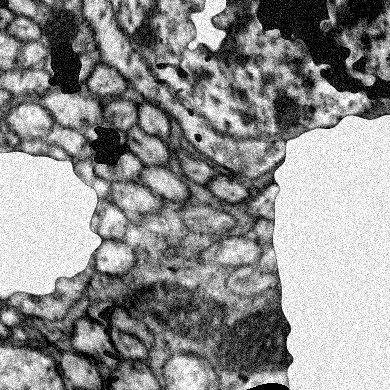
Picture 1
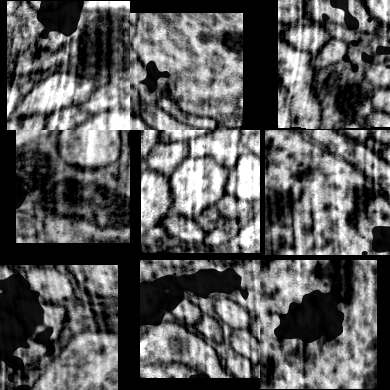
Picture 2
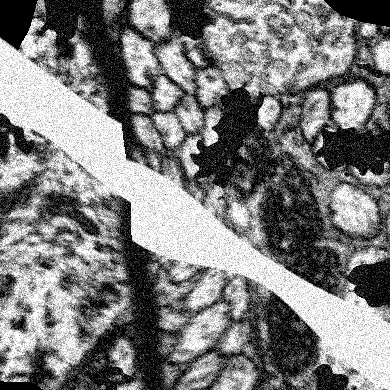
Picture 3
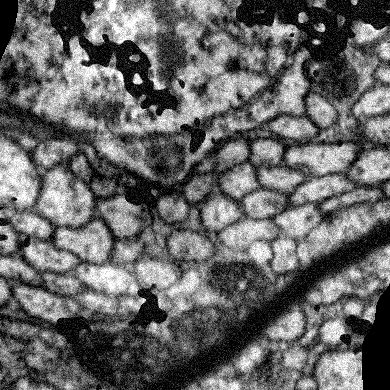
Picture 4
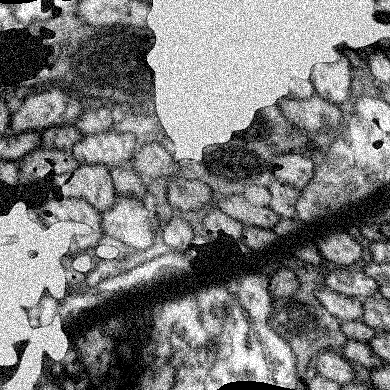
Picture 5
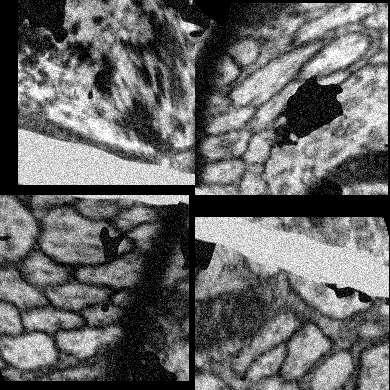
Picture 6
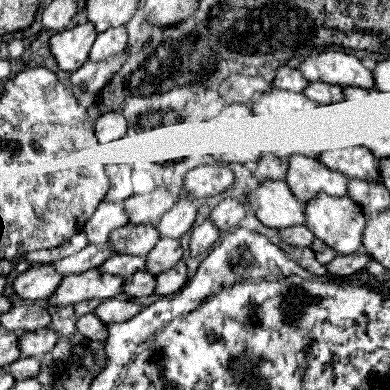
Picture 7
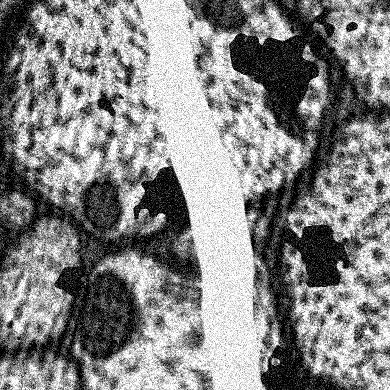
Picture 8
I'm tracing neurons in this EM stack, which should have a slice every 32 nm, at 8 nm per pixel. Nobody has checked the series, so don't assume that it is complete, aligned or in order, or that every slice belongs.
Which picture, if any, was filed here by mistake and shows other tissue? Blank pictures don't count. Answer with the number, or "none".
8

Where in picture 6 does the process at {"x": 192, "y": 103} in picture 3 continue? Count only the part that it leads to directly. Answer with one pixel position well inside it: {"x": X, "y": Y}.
{"x": 223, "y": 146}

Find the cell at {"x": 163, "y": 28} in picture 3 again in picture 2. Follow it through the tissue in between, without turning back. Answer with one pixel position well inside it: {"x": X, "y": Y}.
{"x": 388, "y": 6}

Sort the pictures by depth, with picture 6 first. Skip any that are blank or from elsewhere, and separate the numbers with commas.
6, 1, 2, 7, 5, 4, 3

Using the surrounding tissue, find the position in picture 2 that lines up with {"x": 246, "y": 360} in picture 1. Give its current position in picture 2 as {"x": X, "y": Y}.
{"x": 20, "y": 159}

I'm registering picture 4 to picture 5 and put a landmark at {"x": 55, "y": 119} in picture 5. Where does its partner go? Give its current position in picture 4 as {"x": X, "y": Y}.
{"x": 60, "y": 300}

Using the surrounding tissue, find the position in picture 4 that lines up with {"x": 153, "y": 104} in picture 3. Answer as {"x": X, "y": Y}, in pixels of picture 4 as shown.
{"x": 262, "y": 168}

